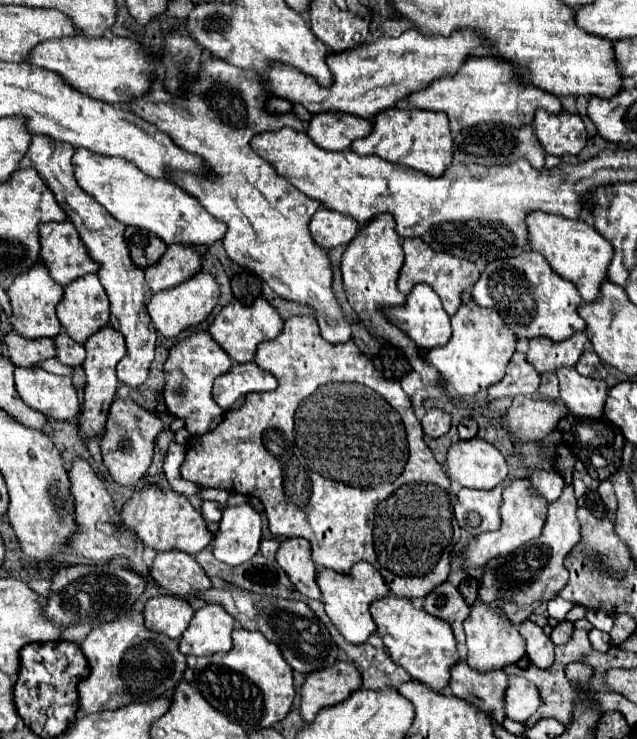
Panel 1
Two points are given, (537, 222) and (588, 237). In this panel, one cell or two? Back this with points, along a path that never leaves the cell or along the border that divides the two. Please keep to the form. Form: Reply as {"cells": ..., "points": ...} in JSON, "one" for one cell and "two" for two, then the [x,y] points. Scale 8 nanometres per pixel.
{"cells":"one","points":[[561,234]]}

